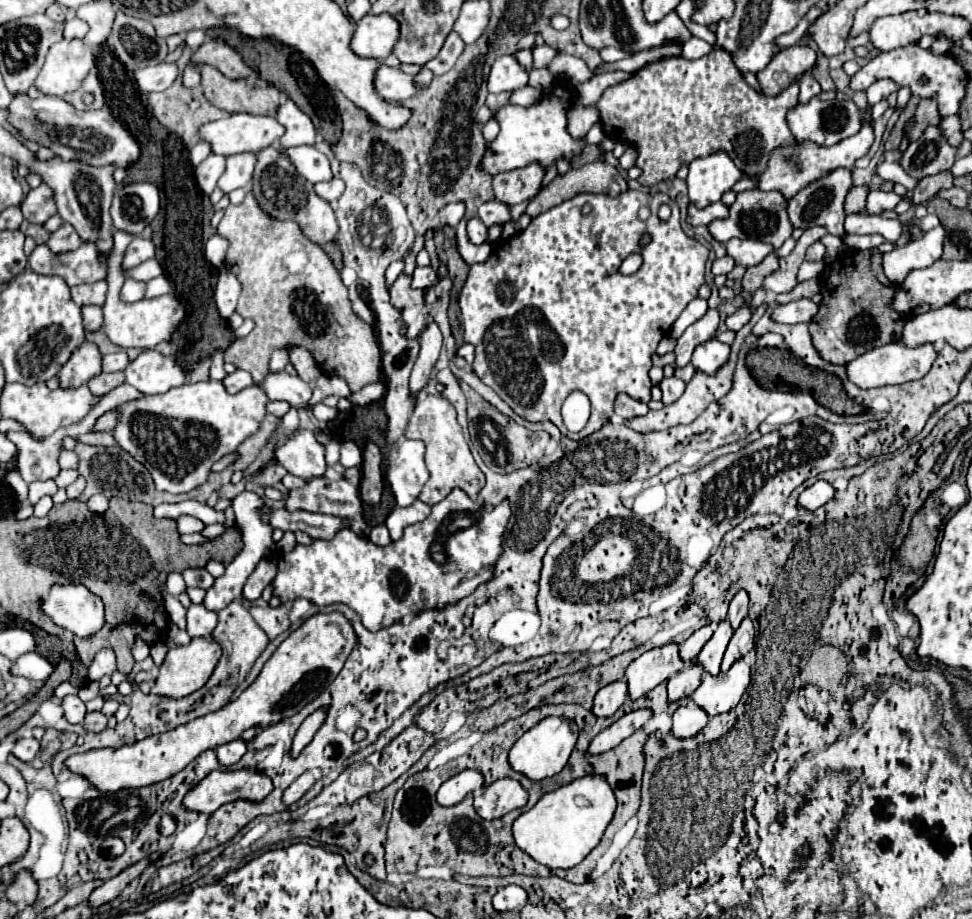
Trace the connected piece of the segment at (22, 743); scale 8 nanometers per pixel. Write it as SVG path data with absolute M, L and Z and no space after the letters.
M30 736L30 738L20 738L20 740L14 744L12 754L14 754L16 758L20 758L22 762L32 762L32 760L36 758L38 750L40 750L40 742Z

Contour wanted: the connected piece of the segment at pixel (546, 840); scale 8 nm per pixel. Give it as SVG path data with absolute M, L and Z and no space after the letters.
M604 776L578 778L554 792L544 794L532 810L522 812L512 826L514 840L520 850L552 870L572 868L580 864L600 842L614 810L616 798Z

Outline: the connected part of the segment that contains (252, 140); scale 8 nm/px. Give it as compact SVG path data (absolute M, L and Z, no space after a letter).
M230 114L228 118L210 122L200 128L202 140L212 144L212 152L232 156L240 152L258 152L274 146L284 134L284 126L272 116Z

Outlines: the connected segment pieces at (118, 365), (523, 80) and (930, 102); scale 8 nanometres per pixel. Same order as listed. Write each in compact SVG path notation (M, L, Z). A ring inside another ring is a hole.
M116 352L116 354L106 354L102 356L102 372L118 372L128 366L128 356L126 352Z
M512 54L500 56L488 76L488 92L512 92L528 84L528 72Z
M922 98L920 104L918 104L918 110L916 110L916 114L914 114L914 126L912 126L912 130L908 132L908 138L910 138L910 140L916 140L916 138L924 132L924 128L926 128L928 124L938 124L940 120L942 120L942 118L940 118L940 114L938 114L938 106L936 106L934 98Z

